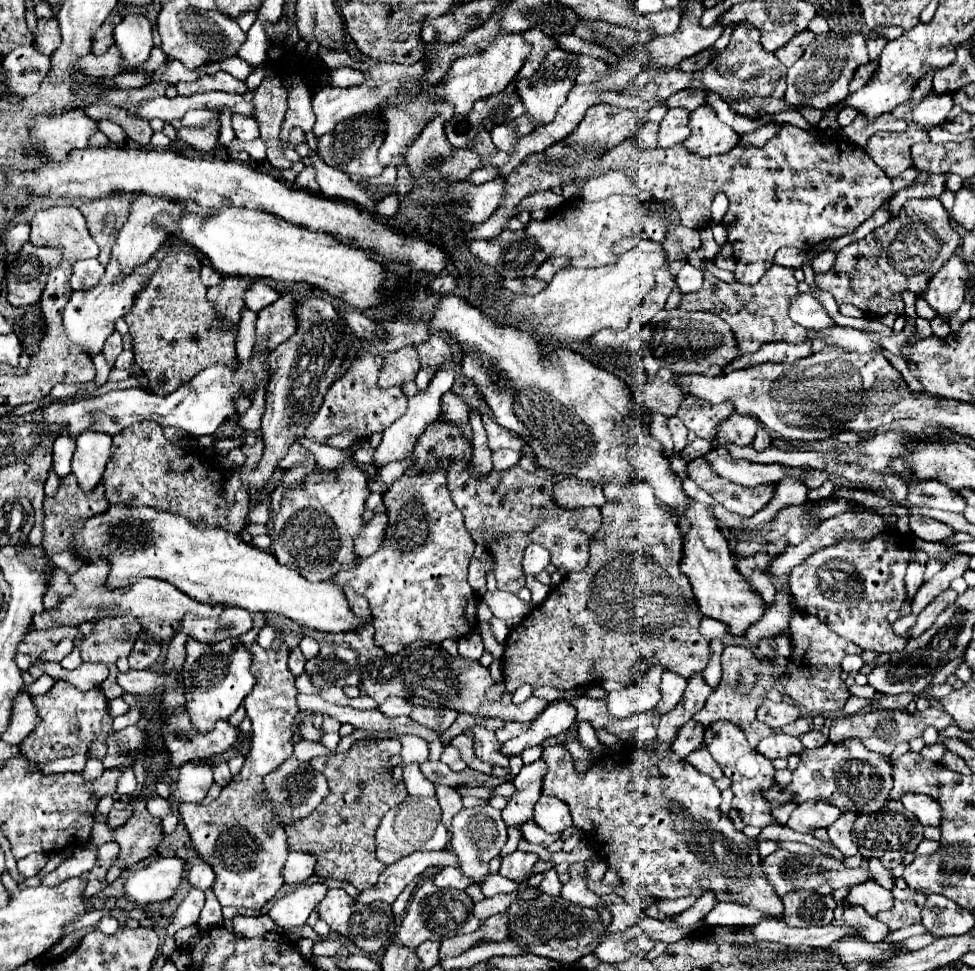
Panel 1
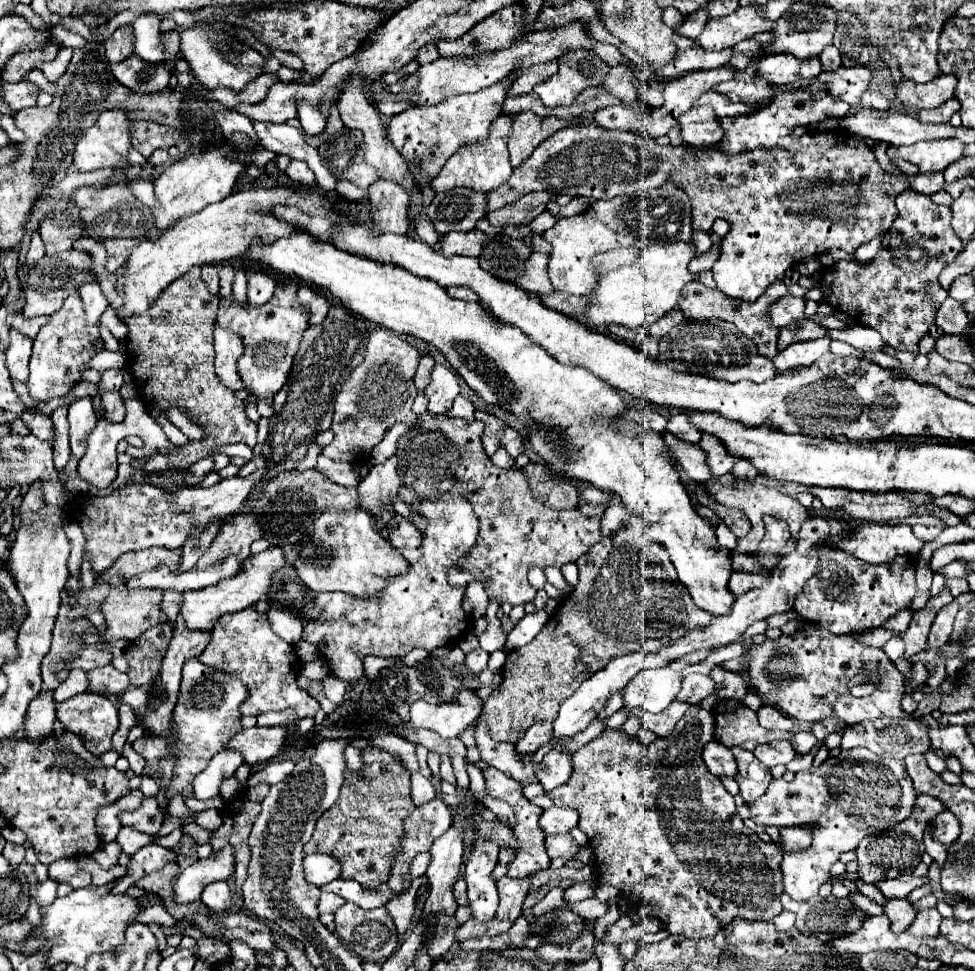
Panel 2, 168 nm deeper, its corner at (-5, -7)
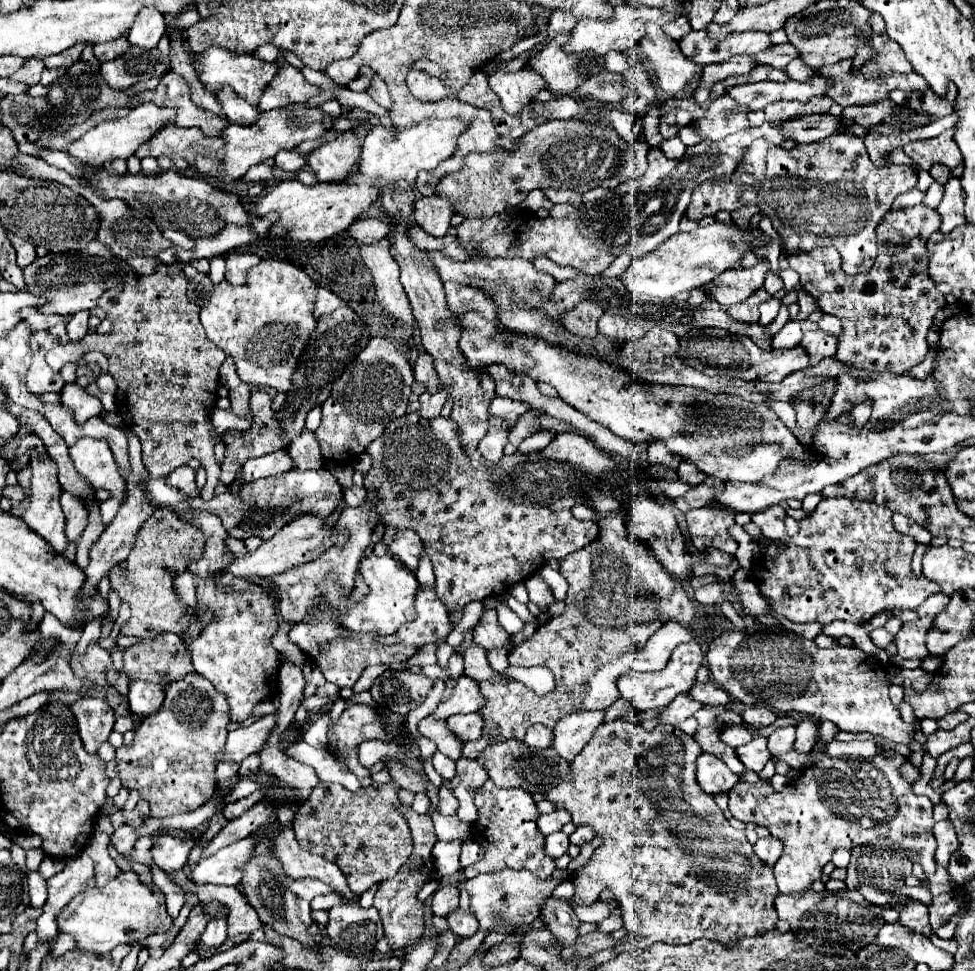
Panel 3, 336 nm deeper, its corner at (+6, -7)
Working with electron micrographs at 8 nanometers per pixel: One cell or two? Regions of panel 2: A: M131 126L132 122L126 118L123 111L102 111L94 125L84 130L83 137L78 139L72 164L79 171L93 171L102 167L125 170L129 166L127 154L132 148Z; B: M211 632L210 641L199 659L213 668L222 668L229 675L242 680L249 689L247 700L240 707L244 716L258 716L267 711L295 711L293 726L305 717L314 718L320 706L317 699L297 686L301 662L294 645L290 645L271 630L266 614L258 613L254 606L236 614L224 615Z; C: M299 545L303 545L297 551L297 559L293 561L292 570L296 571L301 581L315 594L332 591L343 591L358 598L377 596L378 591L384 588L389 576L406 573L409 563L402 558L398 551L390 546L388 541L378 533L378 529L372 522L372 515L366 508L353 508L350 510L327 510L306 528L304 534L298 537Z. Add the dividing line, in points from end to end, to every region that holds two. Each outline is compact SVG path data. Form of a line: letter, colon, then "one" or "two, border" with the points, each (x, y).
A: one
B: one
C: one

